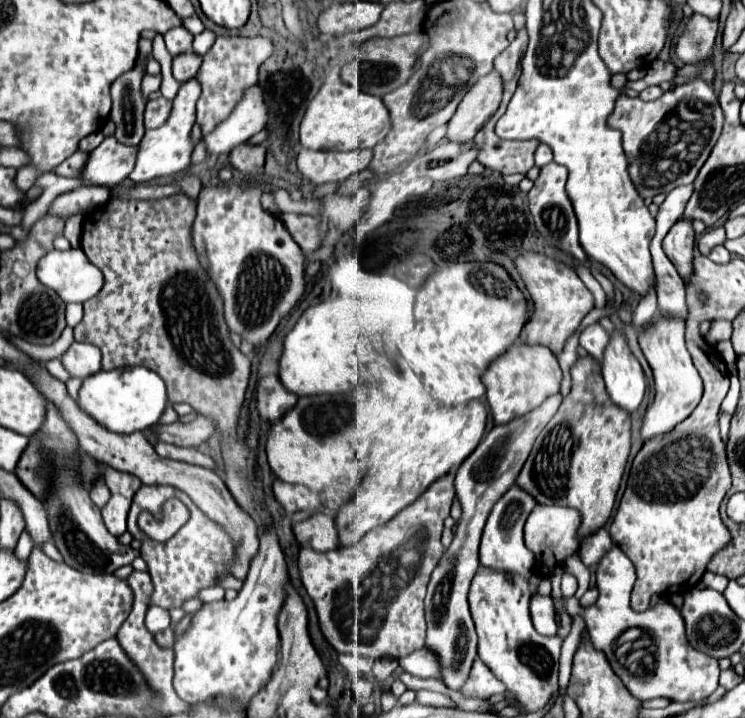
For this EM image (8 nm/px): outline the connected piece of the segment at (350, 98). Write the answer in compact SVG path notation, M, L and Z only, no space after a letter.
M343 81L325 83L315 95L315 99L309 103L301 121L301 145L311 151L357 151L357 147L375 147L379 141L387 137L389 131L391 117L379 97L363 93L359 89L351 89L351 85Z

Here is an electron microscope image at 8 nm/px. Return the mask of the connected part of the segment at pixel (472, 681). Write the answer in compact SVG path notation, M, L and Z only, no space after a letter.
M475 659L475 665L471 667L471 677L467 677L467 689L459 689L459 693L467 699L489 699L503 691L503 683L497 681L479 659Z

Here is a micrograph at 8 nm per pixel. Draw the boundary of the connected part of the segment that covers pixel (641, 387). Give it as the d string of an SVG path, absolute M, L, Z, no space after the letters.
M615 329L603 357L603 381L609 399L633 413L645 395L645 377L639 361L629 351L625 337Z

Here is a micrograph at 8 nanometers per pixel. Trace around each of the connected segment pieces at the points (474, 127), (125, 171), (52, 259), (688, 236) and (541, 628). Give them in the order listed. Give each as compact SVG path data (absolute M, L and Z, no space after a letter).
M497 71L481 77L463 97L455 115L449 119L445 139L455 143L473 141L477 131L491 119L491 115L499 107L501 91L503 85Z
M105 137L105 141L89 153L89 159L79 175L81 183L113 189L131 173L135 165L135 153L137 147L127 147L115 137Z
M79 247L49 251L37 265L37 277L67 303L85 303L103 287L103 273L89 263Z
M681 217L663 239L663 251L671 259L683 281L689 281L693 273L693 247L695 247L693 237L695 233L691 221Z
M537 591L531 595L529 611L533 619L533 627L541 635L555 635L557 633L557 621L555 621L555 607L551 597L539 595Z

